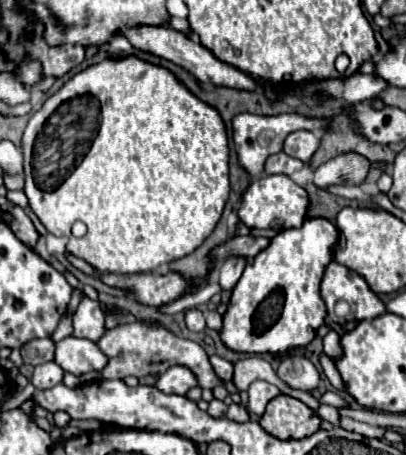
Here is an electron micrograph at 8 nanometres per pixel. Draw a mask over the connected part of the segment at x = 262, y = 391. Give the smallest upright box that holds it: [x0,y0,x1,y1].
[248,381,280,417]

